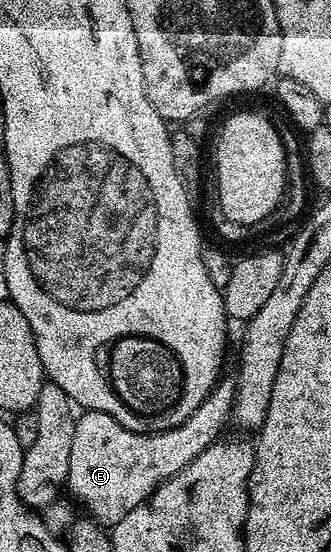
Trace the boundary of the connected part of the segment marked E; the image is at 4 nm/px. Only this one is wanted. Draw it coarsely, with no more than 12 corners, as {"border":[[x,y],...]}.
{"border":[[233,381],[186,422],[131,432],[81,411],[67,491],[97,524],[122,522],[216,443]]}

